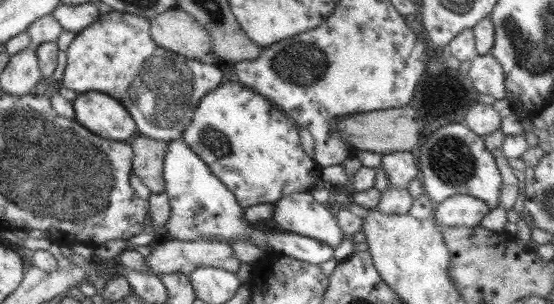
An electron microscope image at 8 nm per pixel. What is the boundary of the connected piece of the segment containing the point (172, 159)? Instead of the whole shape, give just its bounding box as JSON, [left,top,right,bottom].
[163,140,334,265]

